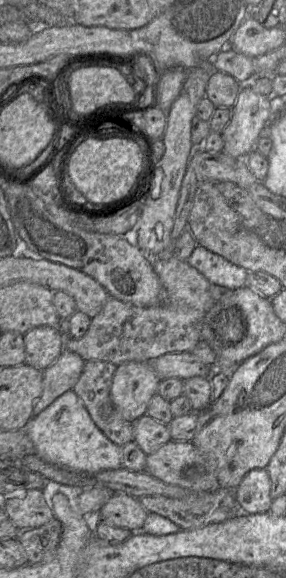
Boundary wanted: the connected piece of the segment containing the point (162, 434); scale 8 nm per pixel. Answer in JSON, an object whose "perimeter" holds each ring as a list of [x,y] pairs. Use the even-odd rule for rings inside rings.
{"perimeter":[[[145,414],[133,423],[133,440],[146,455],[171,441],[168,426]]]}

